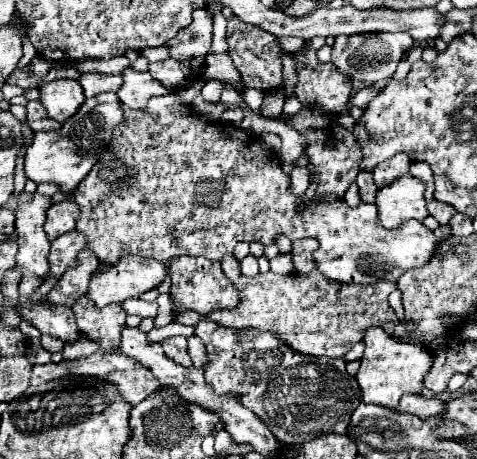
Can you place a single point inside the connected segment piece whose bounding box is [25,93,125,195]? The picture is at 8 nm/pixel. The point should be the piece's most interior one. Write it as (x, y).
(64, 157)

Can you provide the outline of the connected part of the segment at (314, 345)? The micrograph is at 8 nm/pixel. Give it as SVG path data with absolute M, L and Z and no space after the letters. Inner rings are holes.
M233 255L221 259L225 277L239 289L241 303L237 309L208 314L212 321L225 327L257 327L275 333L281 341L307 355L345 357L345 353L363 339L369 327L381 327L393 335L397 315L387 303L387 295L397 289L397 283L377 281L375 285L349 285L325 279L319 271L309 275L277 275L273 271L247 277L241 273Z

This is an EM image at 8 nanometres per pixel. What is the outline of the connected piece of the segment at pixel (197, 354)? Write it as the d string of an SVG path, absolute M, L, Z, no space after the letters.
M189 337L189 355L191 355L193 365L195 365L197 369L201 369L201 365L207 361L207 357L205 357L205 347L203 347L203 343L201 343L197 337Z

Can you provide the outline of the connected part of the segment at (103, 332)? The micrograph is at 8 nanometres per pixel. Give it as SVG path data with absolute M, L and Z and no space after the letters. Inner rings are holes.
M79 297L73 305L73 313L83 335L89 335L97 343L99 353L109 355L121 345L121 329L125 325L125 311L121 305L109 305L103 309L93 307L93 301Z

